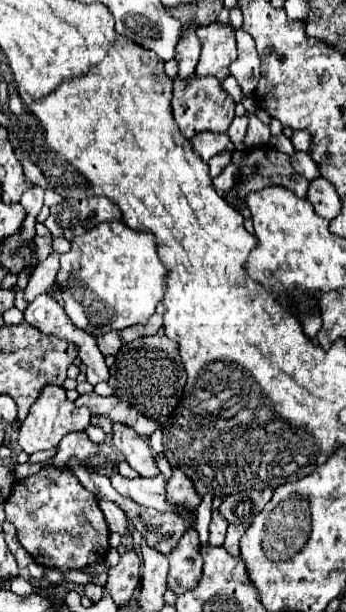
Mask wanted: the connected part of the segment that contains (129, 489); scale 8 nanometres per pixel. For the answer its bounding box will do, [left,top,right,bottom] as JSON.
[111,473,189,515]

